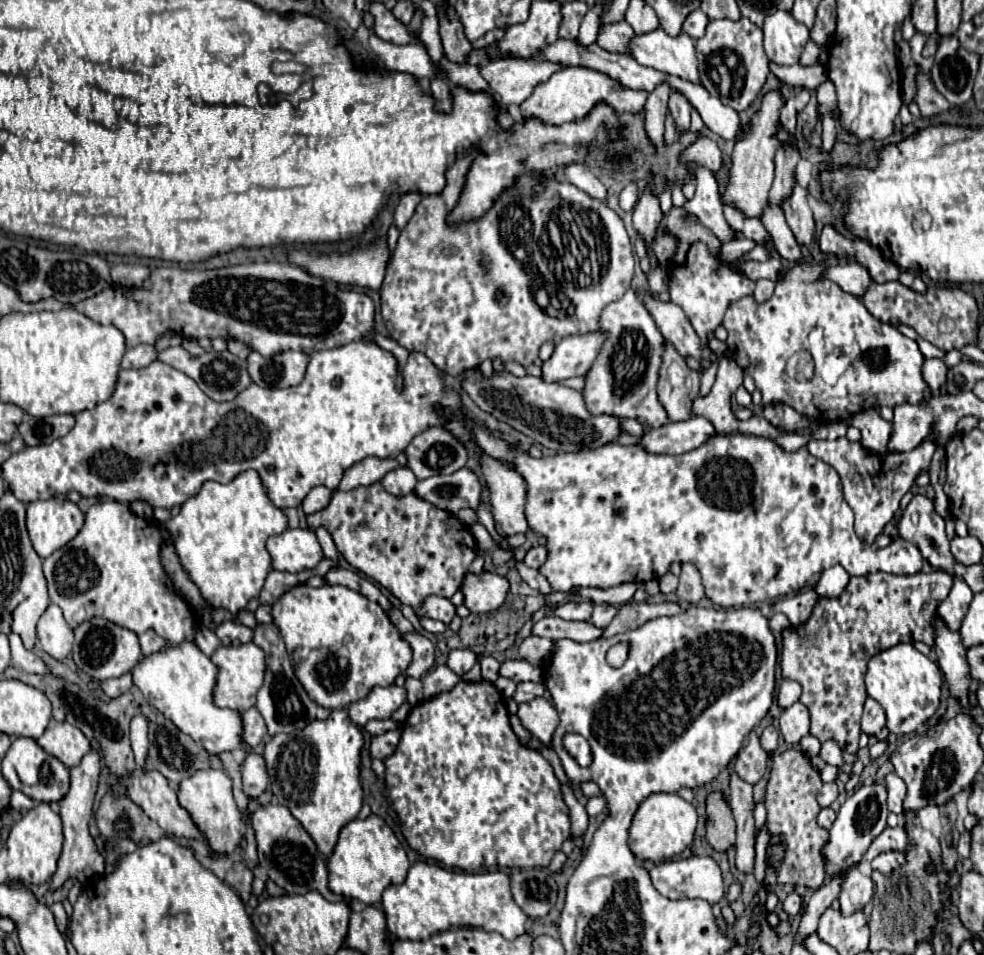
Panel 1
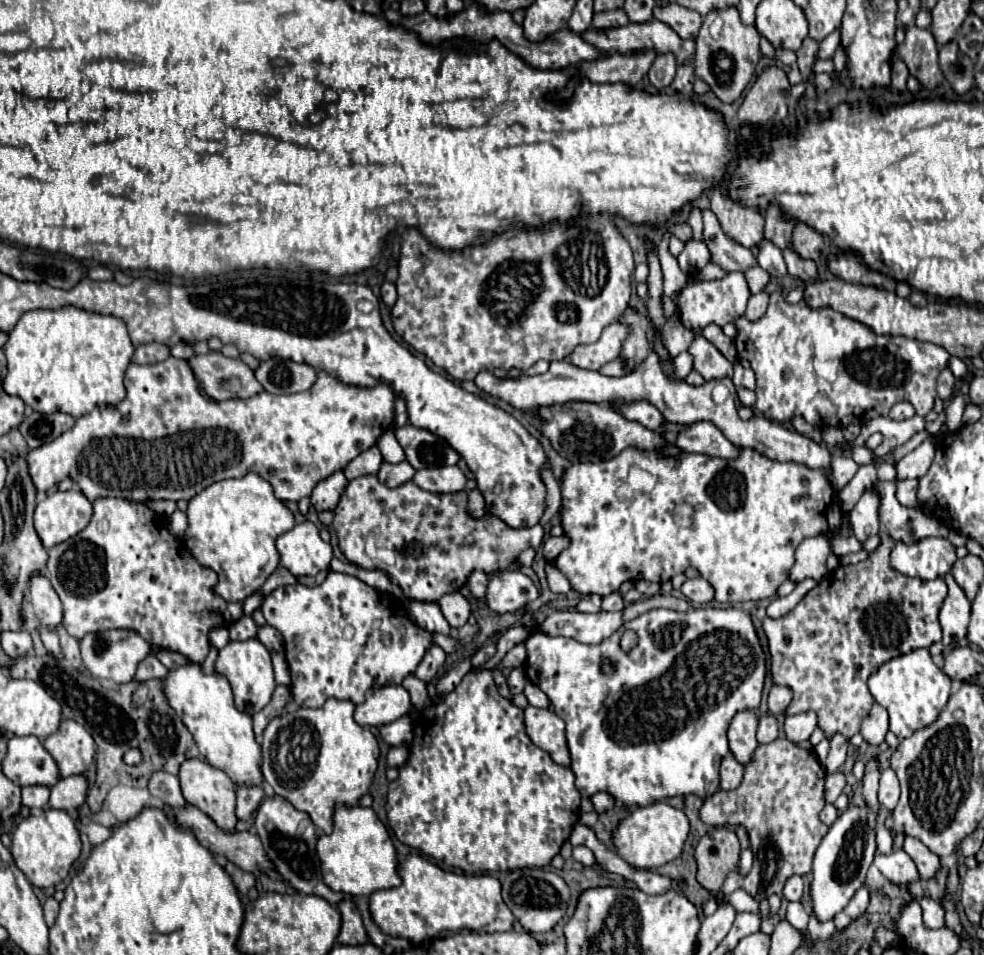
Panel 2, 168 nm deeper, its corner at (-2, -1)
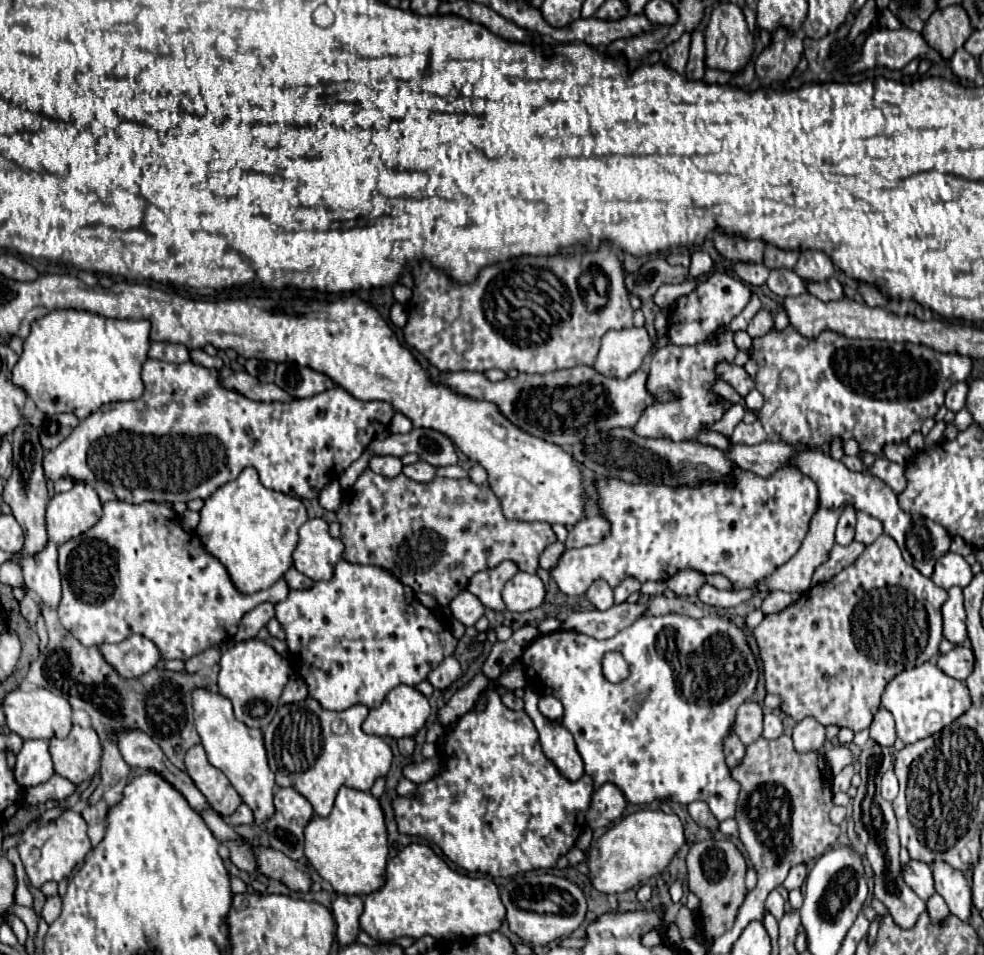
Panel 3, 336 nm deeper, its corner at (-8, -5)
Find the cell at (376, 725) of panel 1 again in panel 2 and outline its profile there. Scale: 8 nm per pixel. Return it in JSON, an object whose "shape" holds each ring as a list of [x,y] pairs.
{"shape":[[[403,716],[391,724],[385,724],[379,728],[383,740],[389,746],[403,746],[403,744],[411,744],[413,740],[413,726],[411,726],[411,718]]]}

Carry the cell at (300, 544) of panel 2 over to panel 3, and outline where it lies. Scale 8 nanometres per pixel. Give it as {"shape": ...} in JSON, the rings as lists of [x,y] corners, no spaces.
{"shape":[[[307,520],[299,528],[299,542],[293,552],[293,566],[307,578],[319,582],[333,576],[333,568],[343,554],[343,544],[329,536],[325,520]]]}

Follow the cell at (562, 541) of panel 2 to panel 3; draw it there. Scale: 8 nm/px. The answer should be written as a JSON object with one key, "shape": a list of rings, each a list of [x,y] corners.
{"shape":[[[593,516],[577,522],[565,540],[565,548],[583,548],[587,544],[597,544],[609,532],[609,524],[603,516]]]}

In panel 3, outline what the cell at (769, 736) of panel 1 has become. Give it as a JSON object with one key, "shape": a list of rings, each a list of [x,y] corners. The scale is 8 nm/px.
{"shape":[[[767,714],[765,716],[765,724],[763,724],[763,738],[767,740],[775,740],[783,734],[783,724],[781,718],[775,714]]]}

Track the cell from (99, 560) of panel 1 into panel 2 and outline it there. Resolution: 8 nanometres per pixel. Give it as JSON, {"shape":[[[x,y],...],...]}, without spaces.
{"shape":[[[97,498],[97,500],[93,502],[93,508],[95,508],[95,512],[93,512],[91,522],[89,522],[79,534],[75,534],[73,538],[69,538],[69,540],[65,540],[65,542],[61,542],[61,544],[57,544],[57,546],[53,546],[53,548],[49,550],[47,576],[49,576],[51,584],[55,586],[55,592],[59,594],[59,598],[61,598],[61,602],[63,602],[63,626],[65,626],[65,630],[67,630],[73,638],[77,638],[77,640],[81,640],[81,638],[83,638],[85,634],[89,634],[89,632],[99,632],[99,630],[113,630],[113,628],[135,630],[141,638],[145,638],[145,640],[153,646],[155,652],[157,652],[157,650],[181,652],[181,654],[185,654],[189,660],[201,664],[201,662],[205,660],[209,648],[211,648],[211,644],[209,644],[209,632],[211,632],[213,628],[231,626],[233,622],[237,622],[237,620],[243,616],[243,602],[235,602],[235,604],[233,604],[233,602],[227,602],[227,600],[223,600],[221,596],[217,596],[217,594],[213,592],[213,586],[217,584],[217,574],[215,574],[211,568],[201,566],[201,564],[191,556],[191,552],[189,552],[187,548],[183,548],[183,544],[169,532],[165,520],[163,520],[161,516],[157,516],[151,508],[147,508],[147,504],[143,504],[143,502],[131,502],[131,500],[125,500],[125,498]]]}

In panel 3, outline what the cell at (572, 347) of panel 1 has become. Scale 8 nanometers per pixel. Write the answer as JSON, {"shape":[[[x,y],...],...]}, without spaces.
{"shape":[[[643,326],[625,330],[609,330],[601,340],[601,350],[595,360],[595,370],[613,378],[627,378],[641,368],[645,354],[651,350],[653,340]]]}

